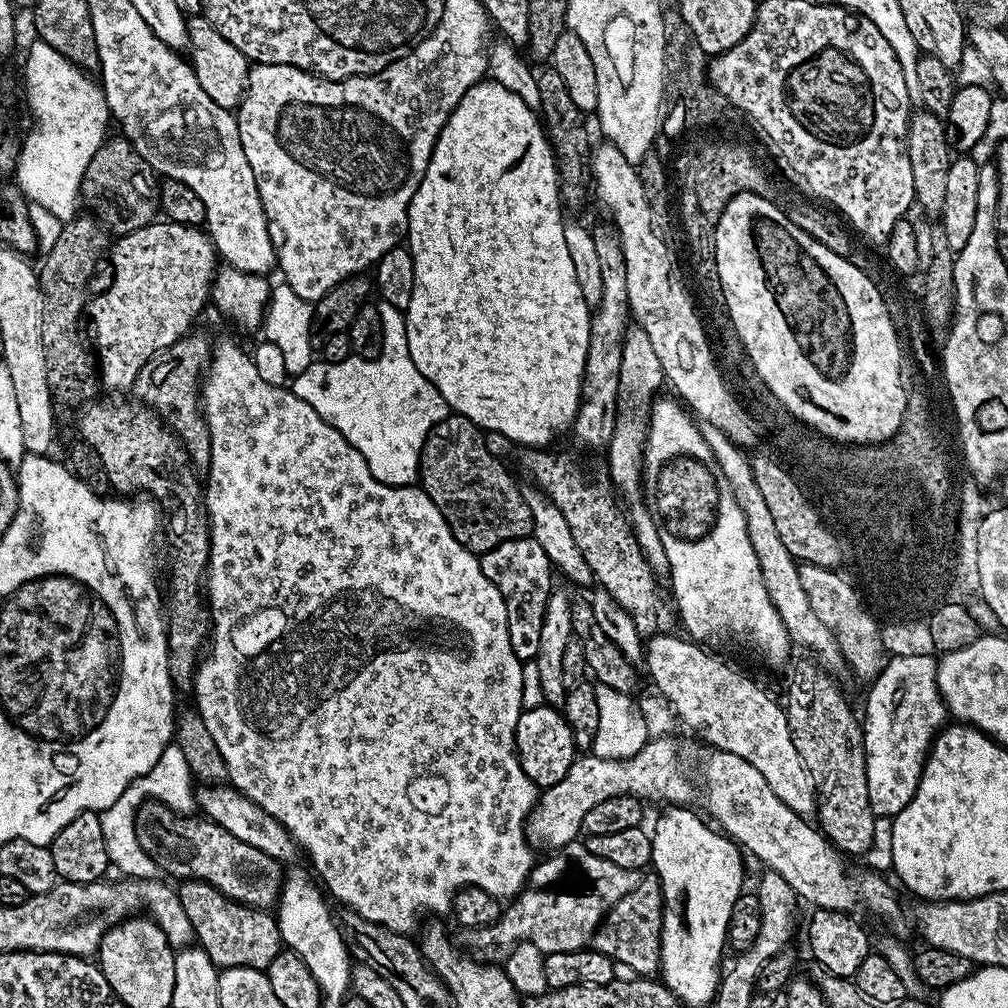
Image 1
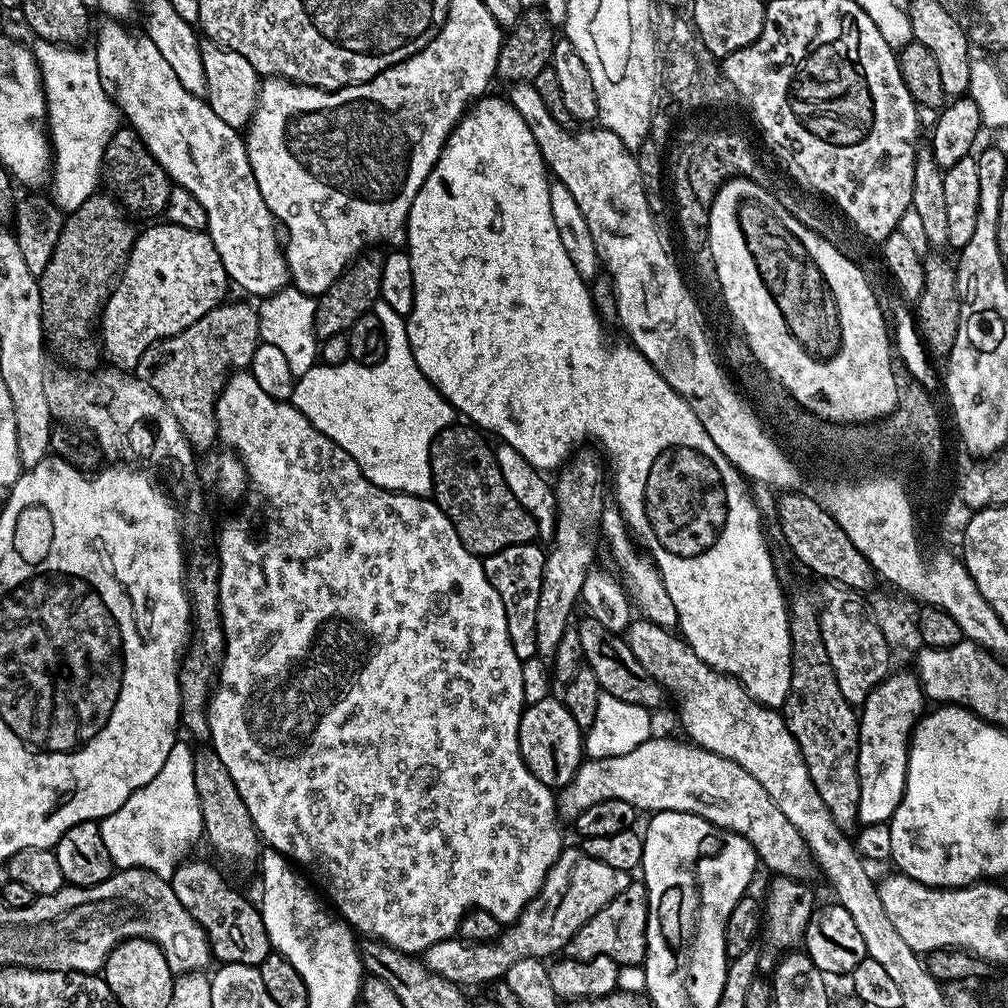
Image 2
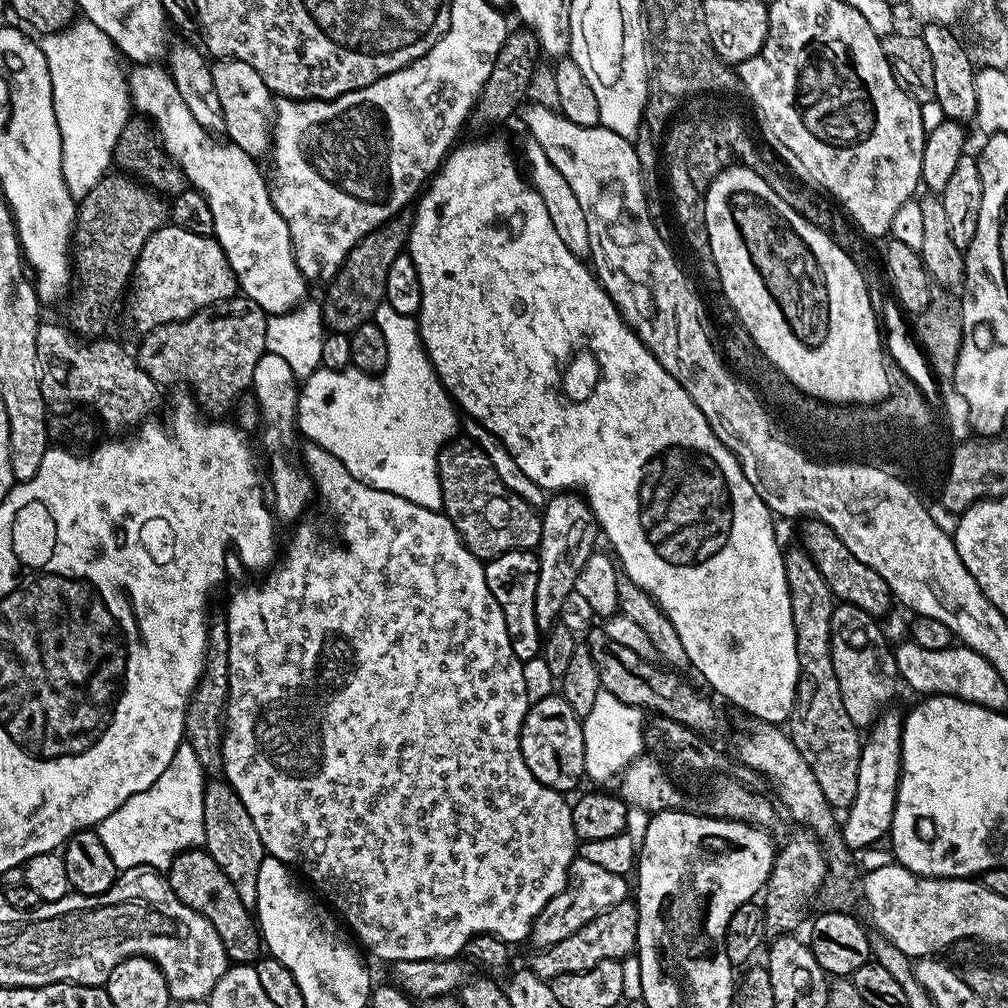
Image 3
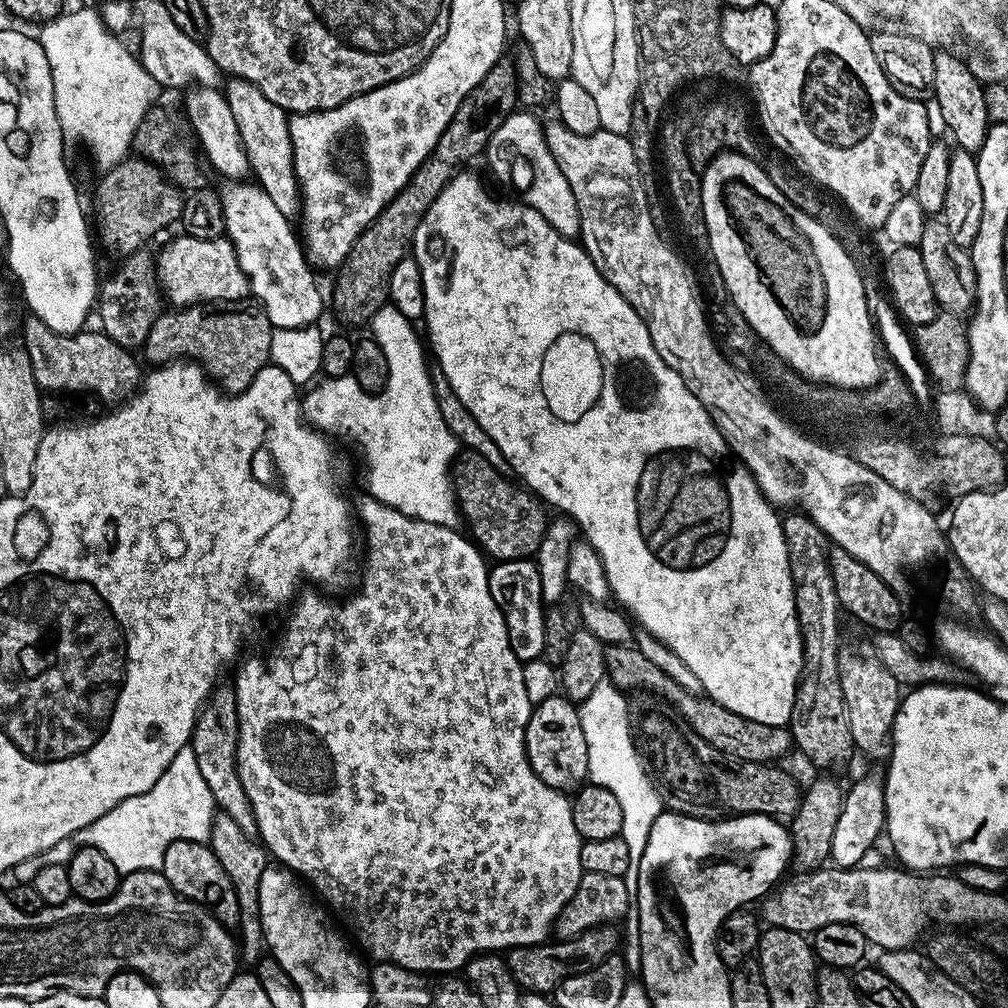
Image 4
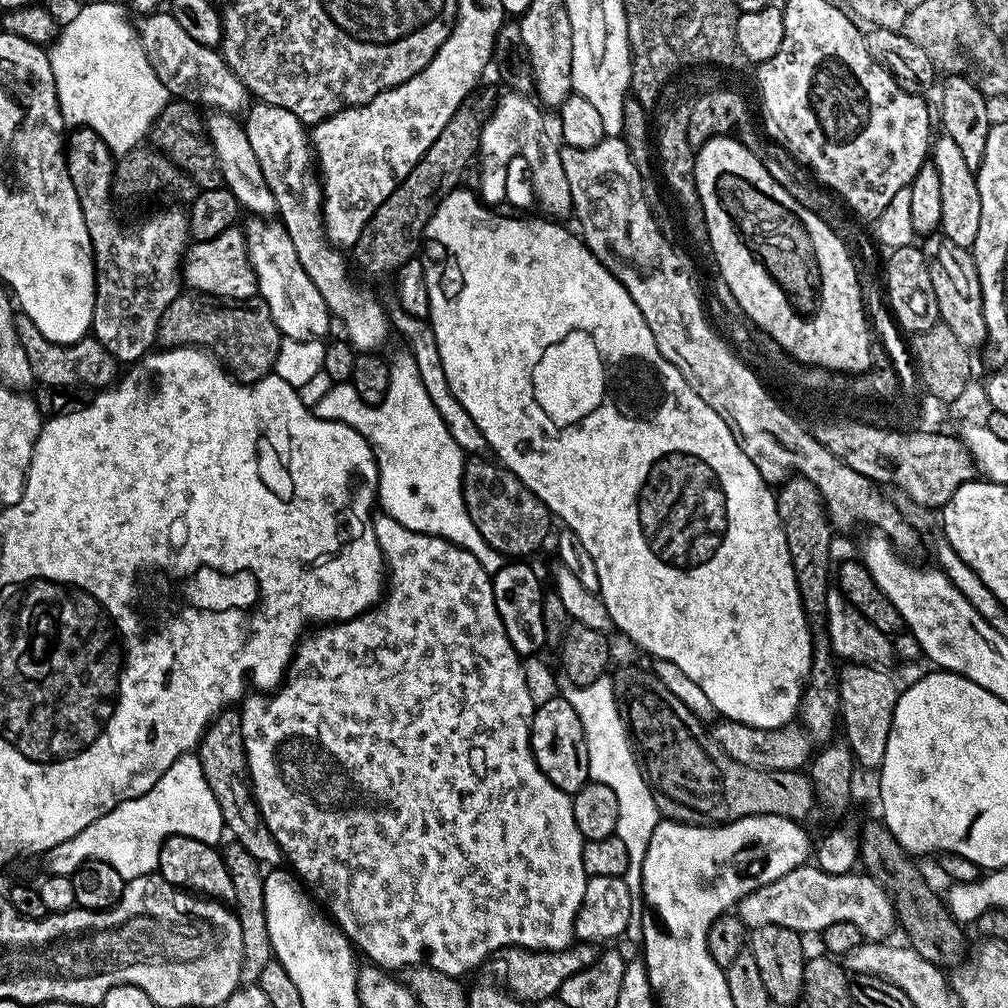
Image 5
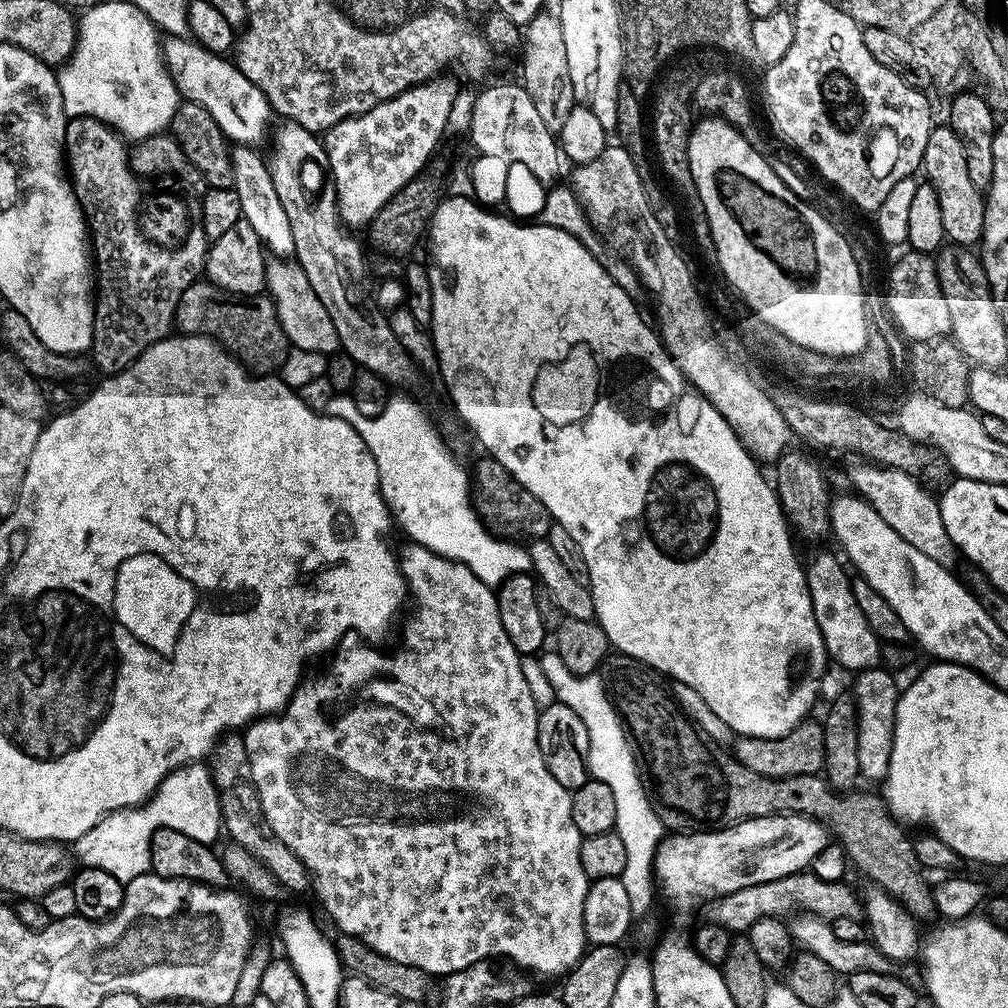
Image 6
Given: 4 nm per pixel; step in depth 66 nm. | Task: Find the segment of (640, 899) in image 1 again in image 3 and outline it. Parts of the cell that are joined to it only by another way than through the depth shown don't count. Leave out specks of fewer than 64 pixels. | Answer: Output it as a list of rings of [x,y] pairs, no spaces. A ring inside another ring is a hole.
[[[631,899],[623,900],[608,911],[596,915],[594,919],[574,930],[567,938],[546,949],[534,952],[527,967],[543,980],[551,982],[564,973],[581,973],[593,969],[600,961],[623,961],[635,951],[637,942],[637,906]]]

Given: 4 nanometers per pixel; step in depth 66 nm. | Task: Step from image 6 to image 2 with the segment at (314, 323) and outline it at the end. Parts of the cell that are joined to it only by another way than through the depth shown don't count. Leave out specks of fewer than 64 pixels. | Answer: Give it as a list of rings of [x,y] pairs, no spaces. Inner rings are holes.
[[[104,22],[94,47],[96,68],[110,82],[117,109],[166,170],[173,185],[190,190],[202,202],[208,219],[207,234],[218,250],[218,258],[222,258],[222,266],[226,266],[229,281],[257,298],[272,297],[289,283],[288,262],[281,237],[276,237],[272,211],[258,190],[258,182],[254,182],[245,137],[226,126],[205,99],[190,94],[178,82],[174,70],[147,35],[131,36],[124,26]]]

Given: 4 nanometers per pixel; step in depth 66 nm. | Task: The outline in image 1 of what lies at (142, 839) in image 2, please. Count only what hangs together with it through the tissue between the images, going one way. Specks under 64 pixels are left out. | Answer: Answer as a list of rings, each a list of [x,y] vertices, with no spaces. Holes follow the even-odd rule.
[[[175,742],[162,750],[162,758],[158,758],[144,776],[139,776],[106,813],[104,836],[108,840],[108,859],[120,871],[117,873],[134,880],[154,880],[161,875],[152,857],[142,850],[136,833],[136,809],[148,801],[167,804],[177,814],[191,813],[191,808],[194,808],[194,777],[190,766],[186,766],[186,757]]]

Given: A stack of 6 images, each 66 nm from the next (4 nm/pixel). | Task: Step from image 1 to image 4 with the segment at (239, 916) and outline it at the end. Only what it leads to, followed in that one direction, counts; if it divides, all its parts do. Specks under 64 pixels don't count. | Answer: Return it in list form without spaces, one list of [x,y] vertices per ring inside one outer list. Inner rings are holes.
[[[193,840],[170,842],[170,846],[166,846],[162,871],[166,882],[176,891],[176,895],[205,908],[225,928],[232,930],[237,927],[238,894],[234,894],[230,877],[227,876],[226,870],[222,870],[222,862],[218,862],[214,850],[207,843]]]

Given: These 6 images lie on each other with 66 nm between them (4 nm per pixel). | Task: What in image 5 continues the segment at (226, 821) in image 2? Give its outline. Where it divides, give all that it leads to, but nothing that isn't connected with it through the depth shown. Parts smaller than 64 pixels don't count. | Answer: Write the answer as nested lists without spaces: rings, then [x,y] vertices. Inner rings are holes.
[[[235,842],[225,843],[222,848],[222,855],[226,862],[226,870],[230,870],[230,882],[234,882],[234,898],[231,903],[234,905],[234,911],[238,918],[238,926],[242,930],[242,974],[240,975],[240,982],[241,985],[252,986],[259,981],[266,962],[274,959],[270,930],[266,927],[266,894],[264,893],[262,866],[241,844]]]

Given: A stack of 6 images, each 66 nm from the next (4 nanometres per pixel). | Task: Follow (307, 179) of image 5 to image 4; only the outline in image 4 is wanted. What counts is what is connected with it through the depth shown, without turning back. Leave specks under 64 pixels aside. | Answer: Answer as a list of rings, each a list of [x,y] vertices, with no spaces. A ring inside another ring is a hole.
[[[235,78],[223,85],[224,97],[228,100],[230,114],[234,114],[234,122],[238,122],[238,134],[242,138],[242,146],[246,150],[248,167],[251,175],[255,177],[260,189],[282,210],[282,214],[289,218],[295,217],[301,211],[302,197],[300,185],[296,178],[296,171],[292,165],[292,143],[288,133],[289,117],[283,108],[279,108],[258,86],[249,80]]]

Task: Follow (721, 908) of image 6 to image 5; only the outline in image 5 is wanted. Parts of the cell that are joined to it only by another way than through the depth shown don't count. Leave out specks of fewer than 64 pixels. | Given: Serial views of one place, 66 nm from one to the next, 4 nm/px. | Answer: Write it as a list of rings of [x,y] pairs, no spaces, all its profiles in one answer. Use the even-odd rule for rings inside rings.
[[[805,862],[790,870],[790,874],[782,874],[782,878],[746,894],[734,912],[750,930],[762,926],[786,926],[801,934],[823,934],[826,926],[834,926],[834,922],[854,922],[865,941],[887,941],[891,937],[888,935],[898,928],[896,906],[888,891],[874,877],[856,875],[855,871],[837,876],[826,874]]]

